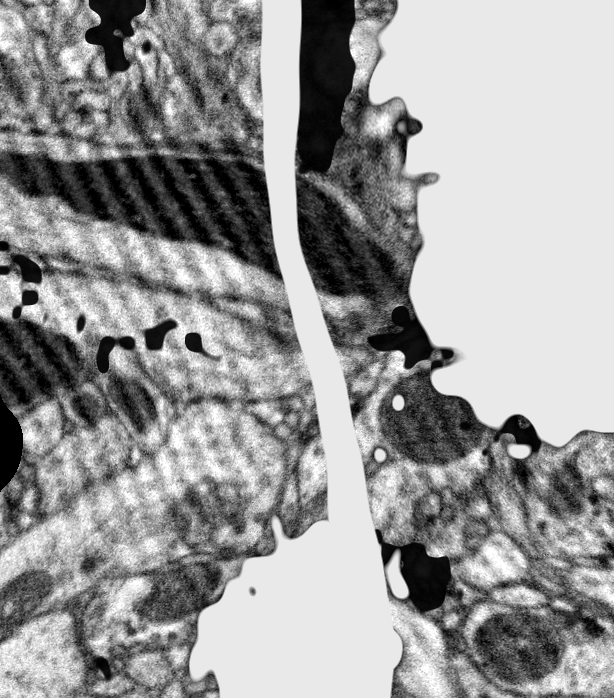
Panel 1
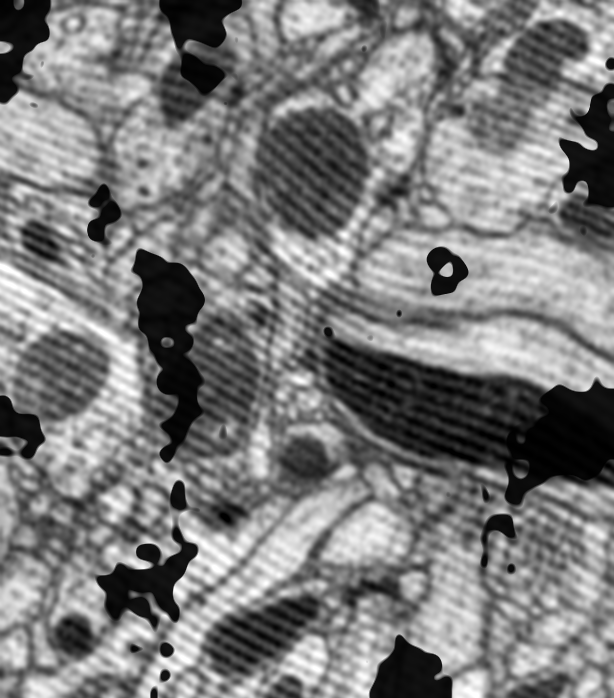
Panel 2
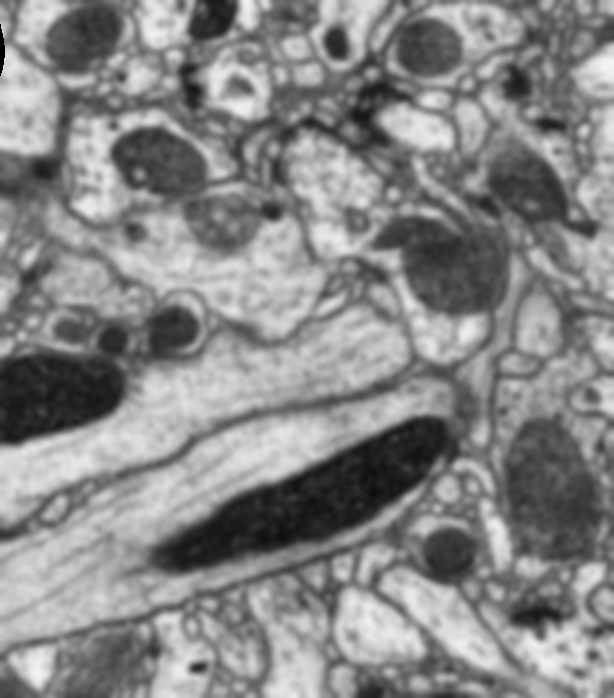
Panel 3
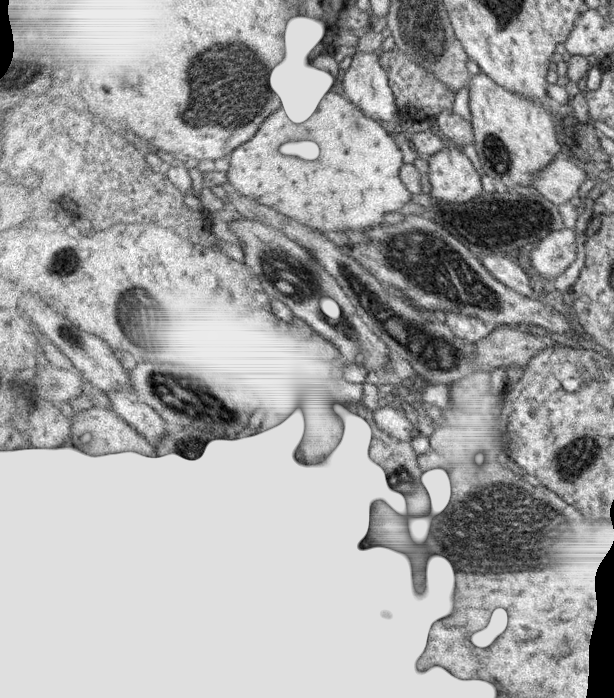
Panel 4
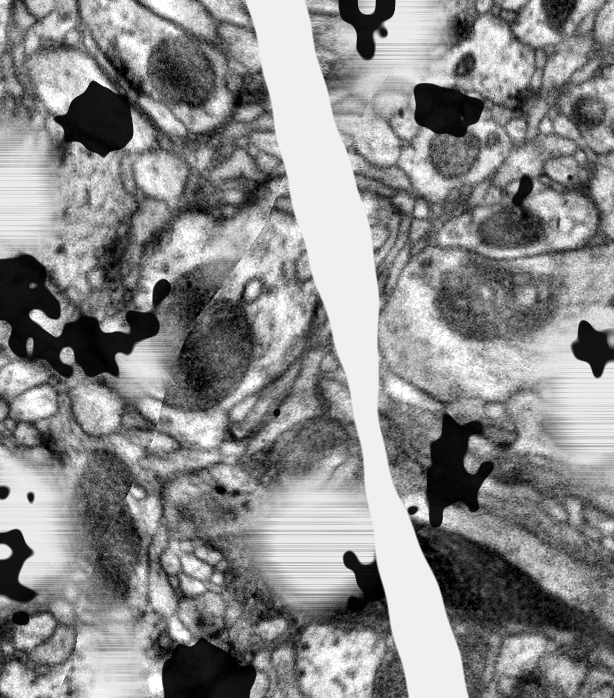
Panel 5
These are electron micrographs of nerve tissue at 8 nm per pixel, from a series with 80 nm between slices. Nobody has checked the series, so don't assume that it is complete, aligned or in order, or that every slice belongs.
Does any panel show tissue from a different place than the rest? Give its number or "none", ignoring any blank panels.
4

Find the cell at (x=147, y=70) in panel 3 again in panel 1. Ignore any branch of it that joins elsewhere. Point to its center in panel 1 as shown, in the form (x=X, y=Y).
(x=149, y=669)

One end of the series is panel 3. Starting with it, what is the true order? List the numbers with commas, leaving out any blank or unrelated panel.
3, 2, 1, 5

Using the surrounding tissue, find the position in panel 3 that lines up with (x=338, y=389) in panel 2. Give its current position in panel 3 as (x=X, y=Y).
(x=415, y=476)

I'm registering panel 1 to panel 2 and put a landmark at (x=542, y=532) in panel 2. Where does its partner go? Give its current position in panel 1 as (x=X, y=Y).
(x=132, y=116)

